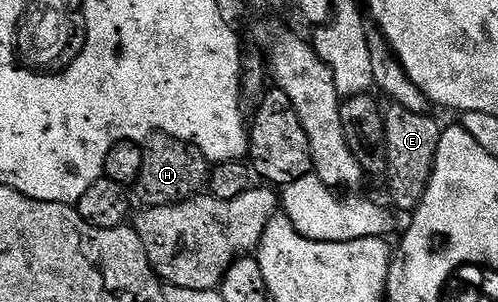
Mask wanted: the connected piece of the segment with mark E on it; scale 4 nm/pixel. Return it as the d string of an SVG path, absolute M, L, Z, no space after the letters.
M394 103L388 106L383 114L385 127L383 147L387 151L385 182L387 181L387 189L391 192L390 204L396 210L399 208L414 211L423 197L423 192L427 190L427 184L431 182L431 172L435 170L435 156L441 125L438 125L433 118L427 117L426 112L409 111Z

